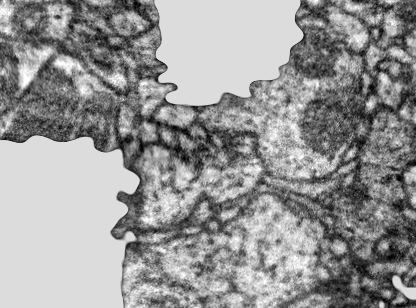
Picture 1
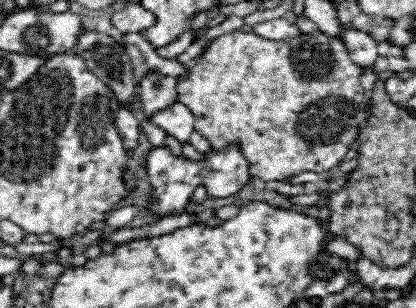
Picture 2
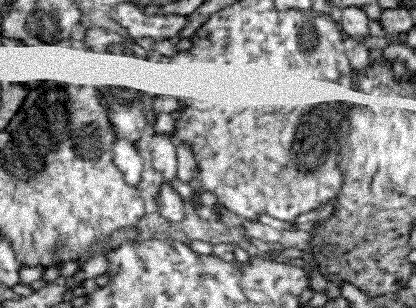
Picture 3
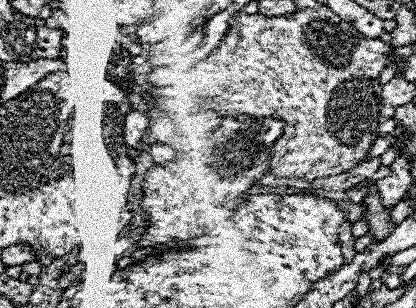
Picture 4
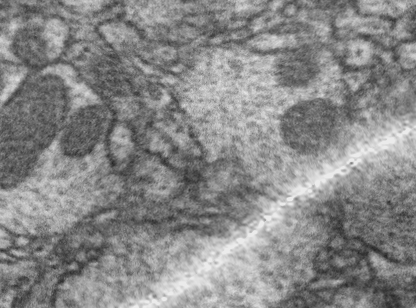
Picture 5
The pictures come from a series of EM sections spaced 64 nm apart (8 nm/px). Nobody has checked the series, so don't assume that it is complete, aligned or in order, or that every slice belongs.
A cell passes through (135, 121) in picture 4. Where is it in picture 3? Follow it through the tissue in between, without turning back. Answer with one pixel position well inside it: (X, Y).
(130, 165)

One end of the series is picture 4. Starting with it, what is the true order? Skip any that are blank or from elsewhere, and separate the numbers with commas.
4, 1, 2, 5, 3

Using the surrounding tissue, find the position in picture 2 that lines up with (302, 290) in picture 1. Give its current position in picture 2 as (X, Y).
(301, 286)

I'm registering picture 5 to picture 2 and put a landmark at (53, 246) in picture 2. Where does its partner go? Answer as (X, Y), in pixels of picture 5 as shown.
(47, 251)

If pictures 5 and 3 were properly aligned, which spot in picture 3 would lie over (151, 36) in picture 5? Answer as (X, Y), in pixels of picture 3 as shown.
(170, 12)

